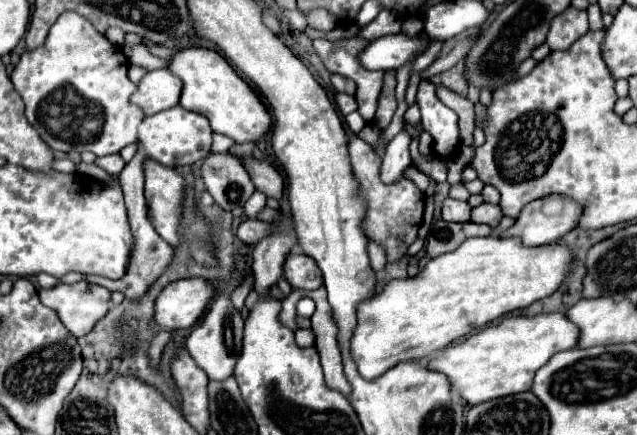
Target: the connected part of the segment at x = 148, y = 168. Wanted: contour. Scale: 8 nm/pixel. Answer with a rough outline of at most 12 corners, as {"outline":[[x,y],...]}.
{"outline":[[144,162],[148,220],[178,246],[184,180]]}

